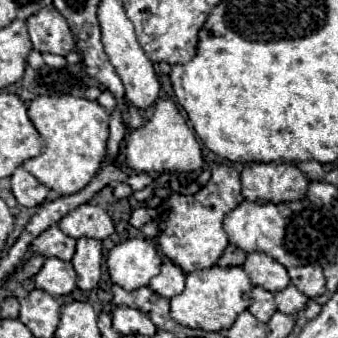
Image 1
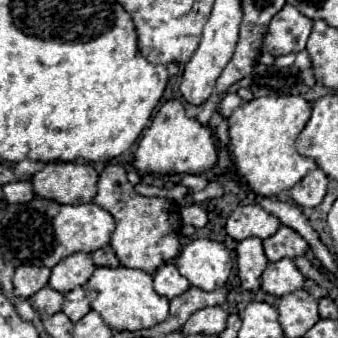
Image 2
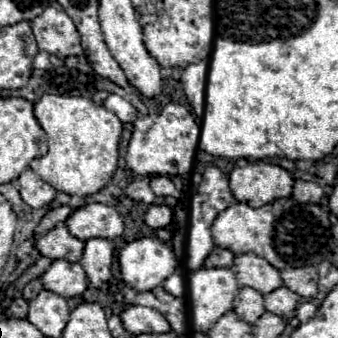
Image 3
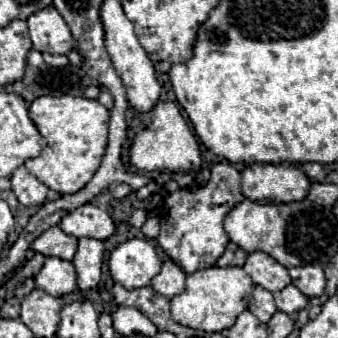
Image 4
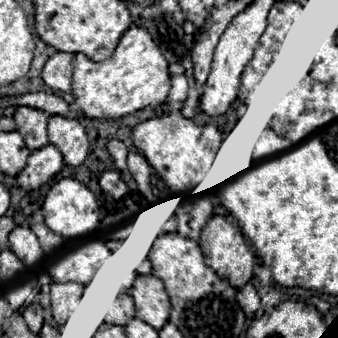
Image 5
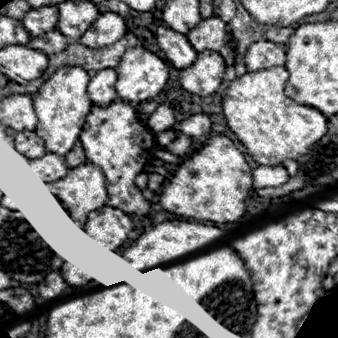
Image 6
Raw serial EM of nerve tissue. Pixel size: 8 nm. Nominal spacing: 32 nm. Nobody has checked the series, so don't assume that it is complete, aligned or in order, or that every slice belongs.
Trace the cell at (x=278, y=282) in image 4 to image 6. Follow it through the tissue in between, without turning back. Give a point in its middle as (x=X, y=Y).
(x=49, y=168)

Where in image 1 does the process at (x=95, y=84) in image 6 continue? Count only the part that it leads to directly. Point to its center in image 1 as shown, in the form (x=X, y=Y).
(x=171, y=282)

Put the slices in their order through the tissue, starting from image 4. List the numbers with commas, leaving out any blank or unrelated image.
4, 1, 2, 5, 3, 6

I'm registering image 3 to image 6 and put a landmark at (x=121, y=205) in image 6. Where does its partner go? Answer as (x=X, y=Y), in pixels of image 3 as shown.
(x=226, y=190)

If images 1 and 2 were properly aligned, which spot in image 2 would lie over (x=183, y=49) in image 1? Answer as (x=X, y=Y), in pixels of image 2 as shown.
(x=154, y=49)

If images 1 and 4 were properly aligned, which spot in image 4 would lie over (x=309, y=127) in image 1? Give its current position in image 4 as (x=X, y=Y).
(x=309, y=127)

